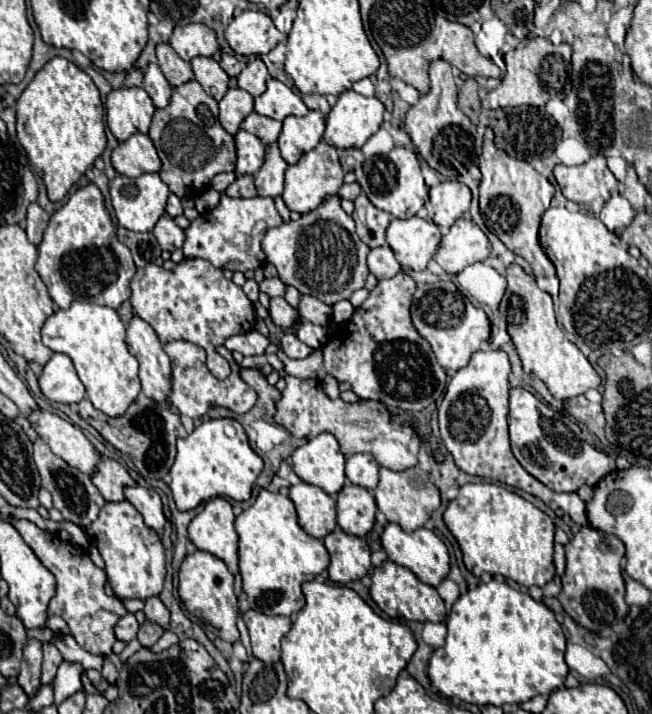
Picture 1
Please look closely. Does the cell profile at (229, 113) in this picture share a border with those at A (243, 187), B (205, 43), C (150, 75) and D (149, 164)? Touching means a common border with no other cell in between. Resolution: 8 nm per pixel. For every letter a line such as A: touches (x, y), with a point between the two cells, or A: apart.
A: apart
B: apart
C: apart
D: apart

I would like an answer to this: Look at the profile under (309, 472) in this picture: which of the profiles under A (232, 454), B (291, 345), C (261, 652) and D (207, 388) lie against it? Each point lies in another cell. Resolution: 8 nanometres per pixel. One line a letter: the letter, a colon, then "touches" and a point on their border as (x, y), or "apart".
A: apart
B: apart
C: apart
D: apart

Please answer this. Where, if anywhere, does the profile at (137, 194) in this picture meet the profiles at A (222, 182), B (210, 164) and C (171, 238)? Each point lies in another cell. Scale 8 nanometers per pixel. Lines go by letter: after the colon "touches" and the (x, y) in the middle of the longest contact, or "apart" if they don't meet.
A: apart
B: touches (165, 182)
C: touches (157, 221)

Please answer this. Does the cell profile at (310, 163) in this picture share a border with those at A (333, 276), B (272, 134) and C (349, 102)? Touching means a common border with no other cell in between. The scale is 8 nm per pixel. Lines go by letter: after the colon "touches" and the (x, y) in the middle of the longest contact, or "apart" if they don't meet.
A: touches (319, 204)
B: apart
C: touches (330, 145)

